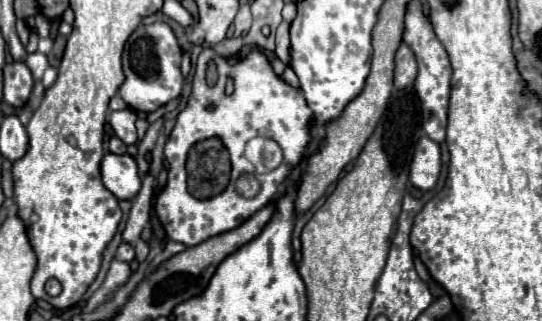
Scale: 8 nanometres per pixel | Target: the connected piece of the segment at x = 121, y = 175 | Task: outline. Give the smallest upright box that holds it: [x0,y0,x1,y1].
[101,153,141,199]

